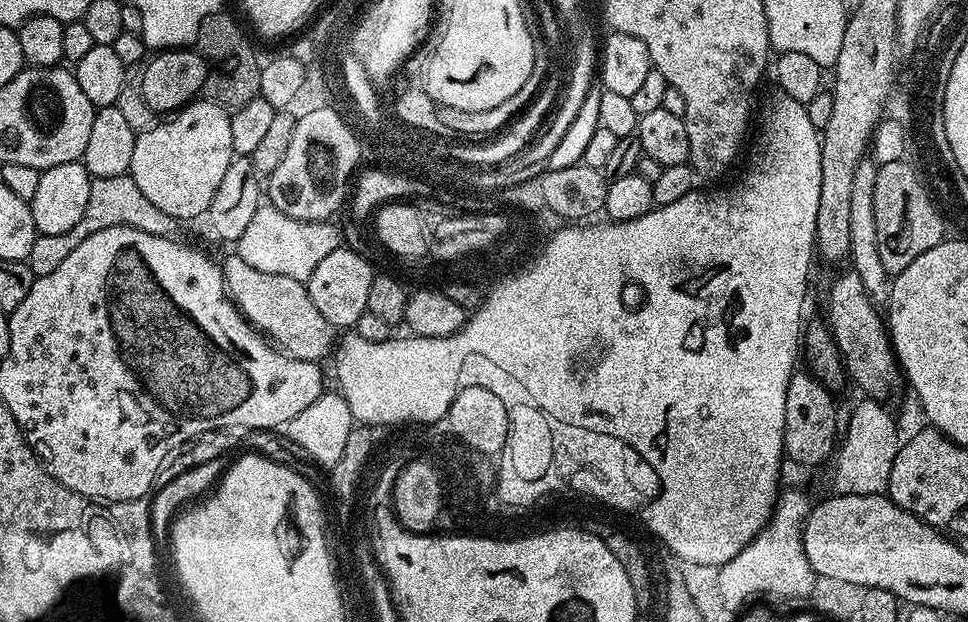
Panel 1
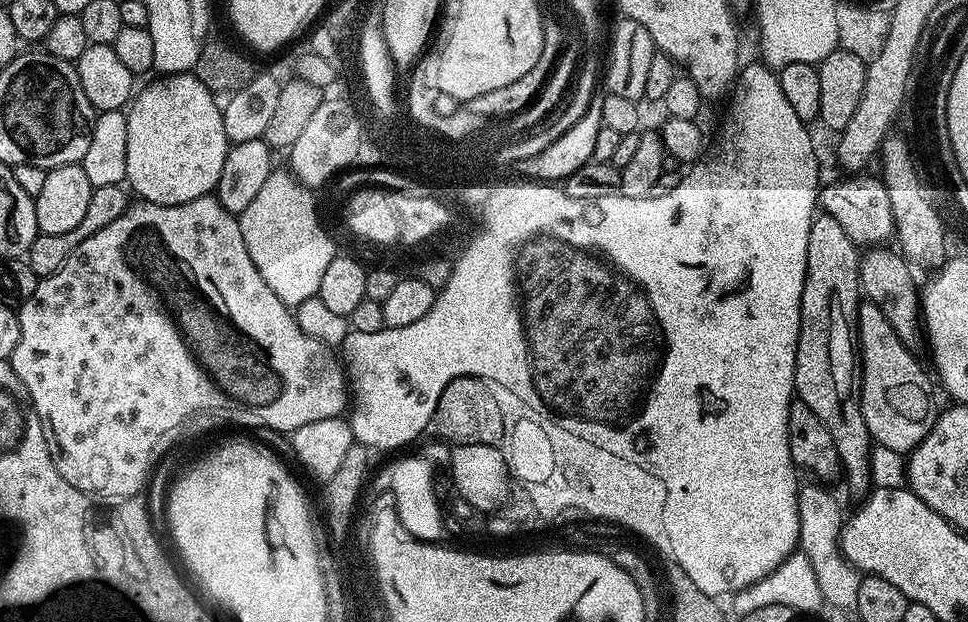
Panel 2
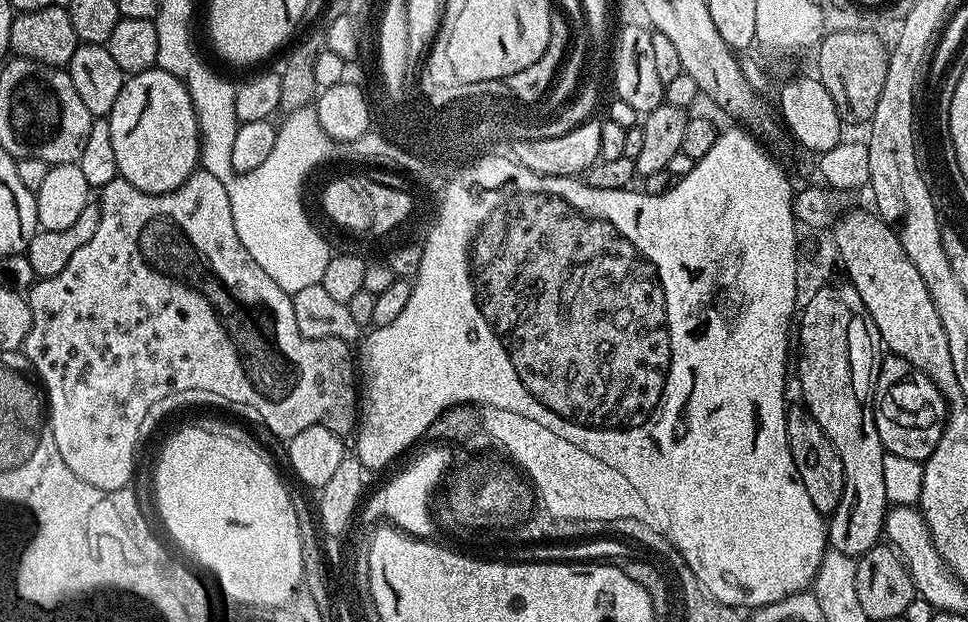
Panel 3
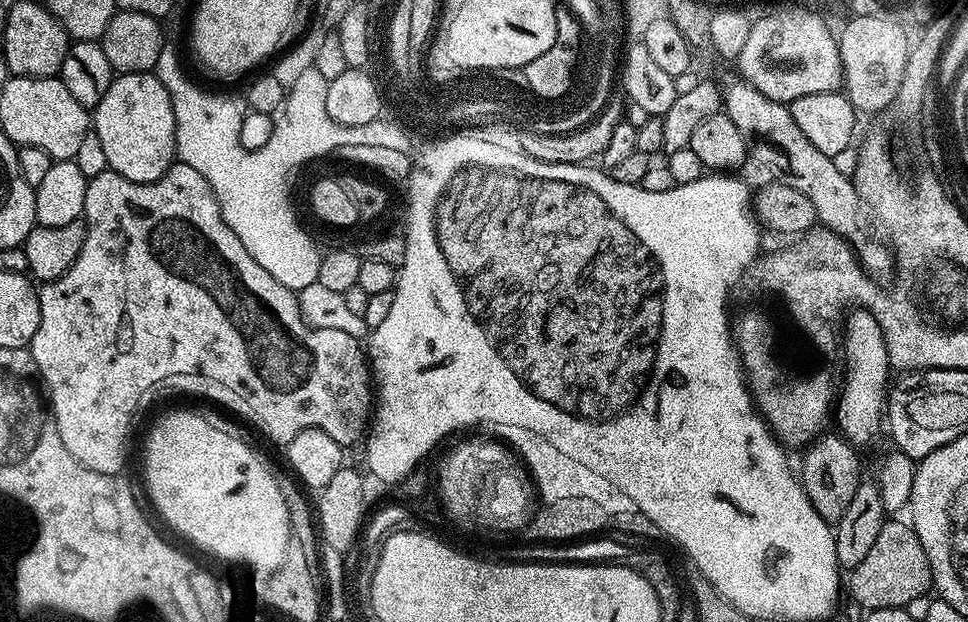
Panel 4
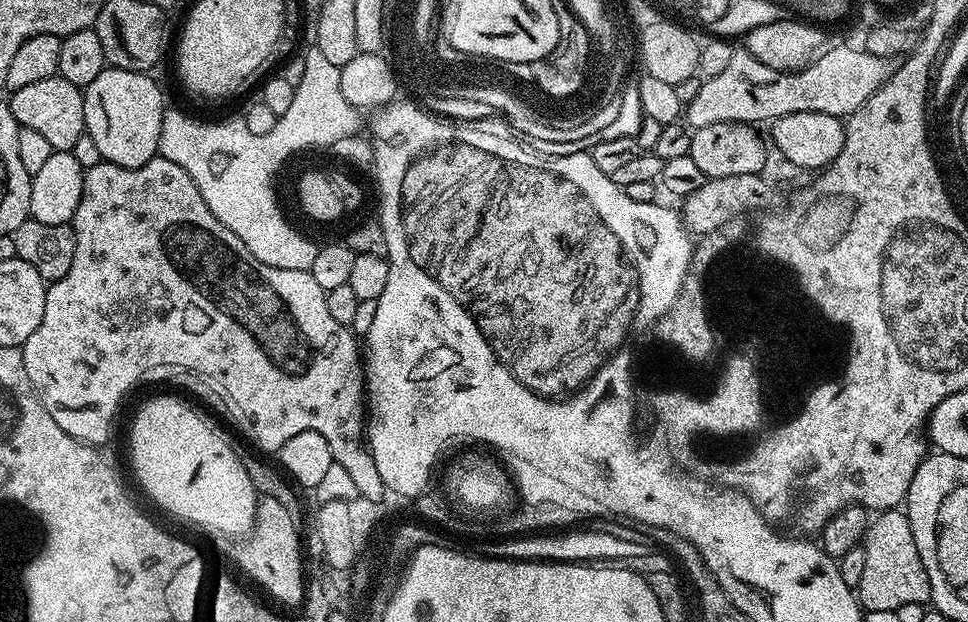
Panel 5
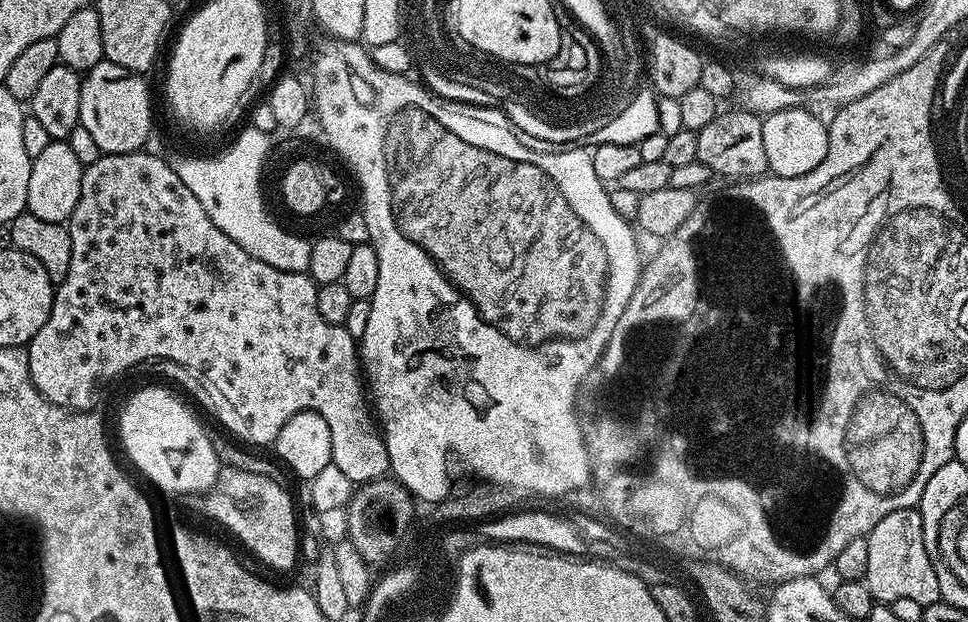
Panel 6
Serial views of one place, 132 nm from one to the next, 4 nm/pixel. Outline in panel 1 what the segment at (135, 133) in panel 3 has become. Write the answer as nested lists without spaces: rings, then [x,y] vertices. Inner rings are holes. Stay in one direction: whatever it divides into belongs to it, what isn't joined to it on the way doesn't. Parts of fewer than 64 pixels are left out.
[[[196,98],[165,120],[168,120],[165,124],[156,124],[149,132],[141,131],[137,135],[128,172],[138,182],[138,190],[162,214],[170,214],[178,222],[203,217],[234,157],[230,146],[229,109],[212,99]]]

